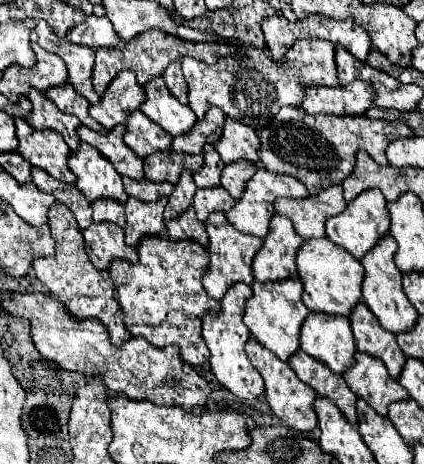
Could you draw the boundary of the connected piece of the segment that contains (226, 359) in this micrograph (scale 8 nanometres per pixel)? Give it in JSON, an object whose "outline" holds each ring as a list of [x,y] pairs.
{"outline":[[[237,283],[221,299],[221,313],[209,313],[209,315],[203,317],[203,321],[205,321],[203,323],[203,339],[205,339],[205,343],[207,343],[209,351],[211,351],[211,359],[209,359],[211,371],[225,389],[229,389],[235,397],[239,397],[243,401],[253,401],[265,391],[261,375],[249,363],[249,359],[245,355],[245,349],[243,349],[247,339],[251,337],[249,329],[243,323],[245,301],[249,299],[249,295],[253,295],[251,287],[247,287],[243,283]]]}

